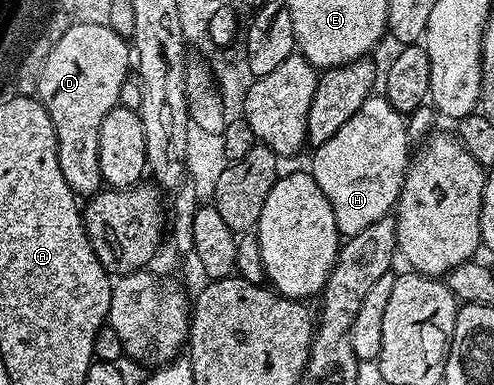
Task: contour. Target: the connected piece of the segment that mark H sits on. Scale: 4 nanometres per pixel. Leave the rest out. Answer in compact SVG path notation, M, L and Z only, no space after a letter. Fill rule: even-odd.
M373 96L326 140L326 144L315 147L312 153L310 173L318 188L322 188L322 196L330 200L330 208L334 208L334 224L338 224L338 232L344 238L352 238L358 232L370 228L374 220L389 217L395 211L396 201L400 198L400 189L404 183L404 171L410 161L410 143L408 141L408 124L405 115L400 114L383 96Z

